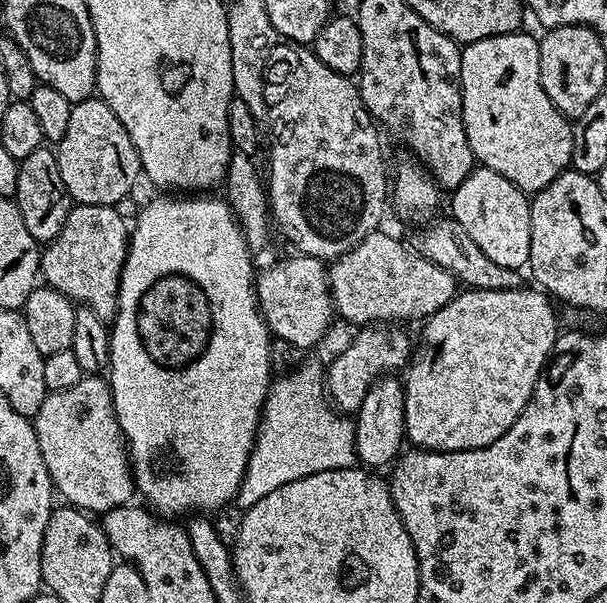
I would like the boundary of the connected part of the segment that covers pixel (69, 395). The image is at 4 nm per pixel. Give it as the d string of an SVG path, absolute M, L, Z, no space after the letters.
M85 377L77 385L73 385L71 389L65 389L64 391L52 391L43 400L43 404L40 405L39 411L33 416L33 426L35 429L35 436L39 442L39 448L41 449L41 457L45 461L47 466L47 476L51 479L52 488L56 492L59 491L63 494L62 502L70 505L84 513L106 513L112 511L115 507L124 506L128 502L127 499L133 495L133 473L129 468L129 451L125 446L125 436L119 429L119 420L115 417L115 404L111 401L111 388L108 380L102 377Z

